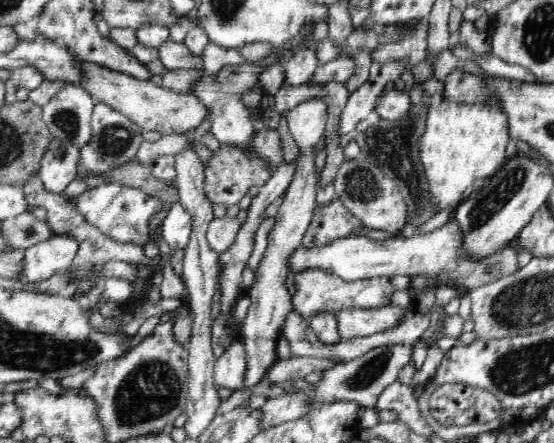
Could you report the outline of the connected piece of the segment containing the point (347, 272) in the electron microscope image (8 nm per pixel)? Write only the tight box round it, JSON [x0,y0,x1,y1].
[288,219,519,292]

